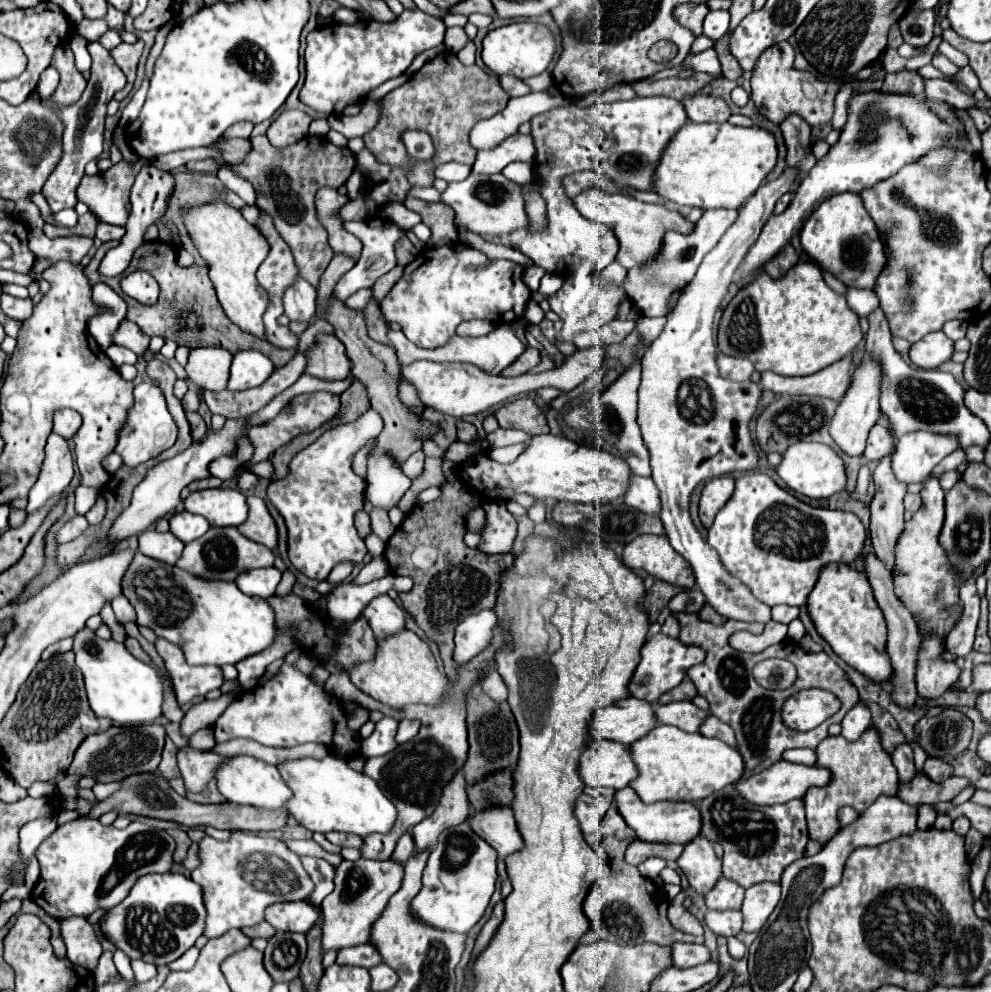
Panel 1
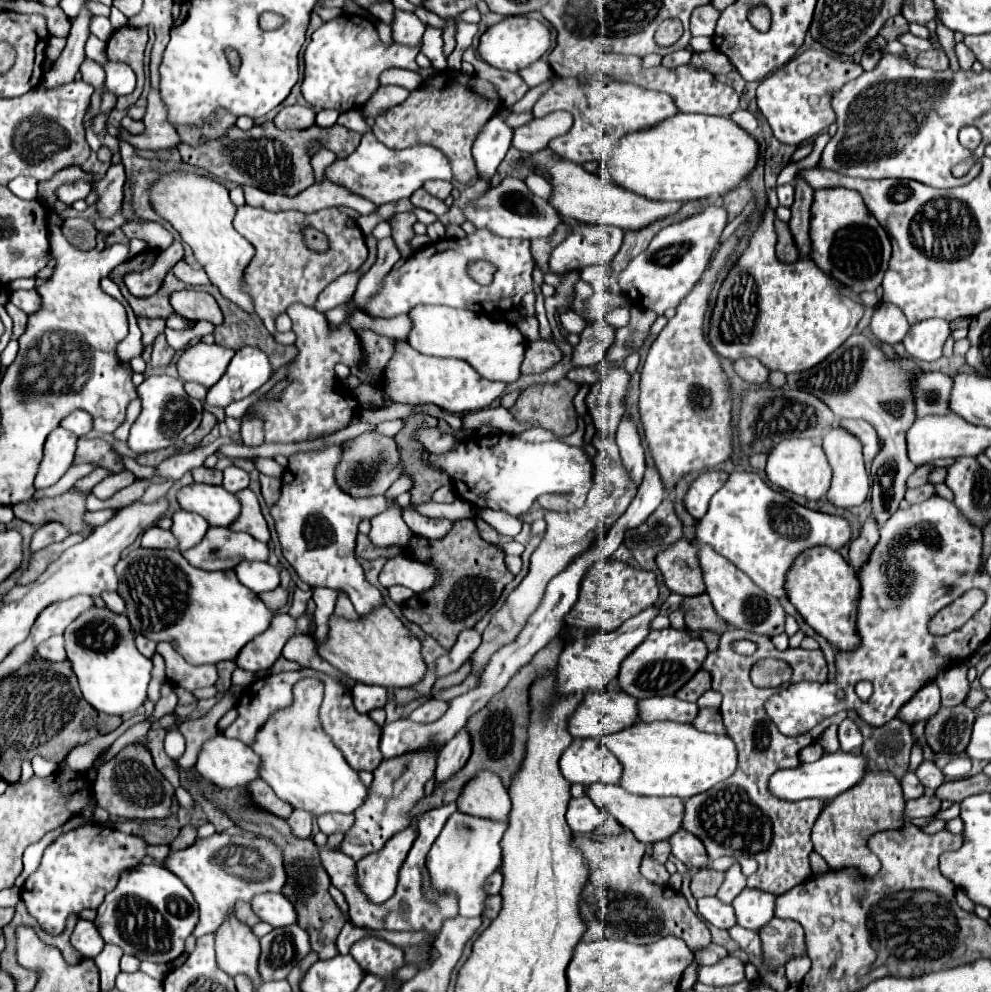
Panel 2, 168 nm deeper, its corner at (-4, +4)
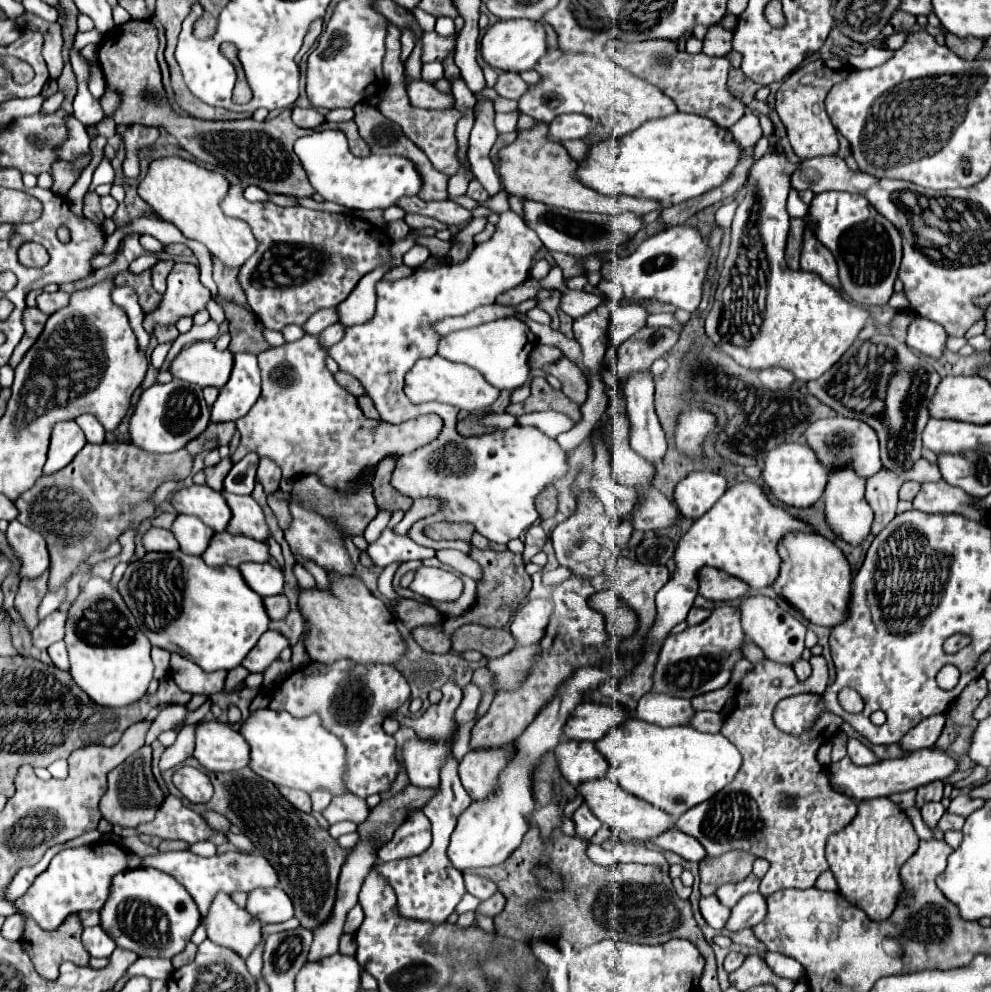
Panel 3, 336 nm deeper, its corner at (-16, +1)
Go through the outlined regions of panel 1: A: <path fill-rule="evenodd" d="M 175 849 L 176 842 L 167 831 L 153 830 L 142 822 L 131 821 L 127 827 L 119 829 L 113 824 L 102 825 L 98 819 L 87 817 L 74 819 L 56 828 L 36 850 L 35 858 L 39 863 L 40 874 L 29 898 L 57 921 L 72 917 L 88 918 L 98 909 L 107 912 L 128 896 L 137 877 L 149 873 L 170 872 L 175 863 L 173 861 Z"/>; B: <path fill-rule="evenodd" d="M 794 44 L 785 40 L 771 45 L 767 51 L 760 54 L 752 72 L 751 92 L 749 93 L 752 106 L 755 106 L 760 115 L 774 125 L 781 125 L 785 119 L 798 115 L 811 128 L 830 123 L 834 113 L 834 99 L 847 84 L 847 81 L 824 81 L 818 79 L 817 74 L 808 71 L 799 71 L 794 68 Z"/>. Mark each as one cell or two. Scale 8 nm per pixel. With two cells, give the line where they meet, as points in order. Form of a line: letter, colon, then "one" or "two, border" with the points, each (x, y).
A: one
B: one

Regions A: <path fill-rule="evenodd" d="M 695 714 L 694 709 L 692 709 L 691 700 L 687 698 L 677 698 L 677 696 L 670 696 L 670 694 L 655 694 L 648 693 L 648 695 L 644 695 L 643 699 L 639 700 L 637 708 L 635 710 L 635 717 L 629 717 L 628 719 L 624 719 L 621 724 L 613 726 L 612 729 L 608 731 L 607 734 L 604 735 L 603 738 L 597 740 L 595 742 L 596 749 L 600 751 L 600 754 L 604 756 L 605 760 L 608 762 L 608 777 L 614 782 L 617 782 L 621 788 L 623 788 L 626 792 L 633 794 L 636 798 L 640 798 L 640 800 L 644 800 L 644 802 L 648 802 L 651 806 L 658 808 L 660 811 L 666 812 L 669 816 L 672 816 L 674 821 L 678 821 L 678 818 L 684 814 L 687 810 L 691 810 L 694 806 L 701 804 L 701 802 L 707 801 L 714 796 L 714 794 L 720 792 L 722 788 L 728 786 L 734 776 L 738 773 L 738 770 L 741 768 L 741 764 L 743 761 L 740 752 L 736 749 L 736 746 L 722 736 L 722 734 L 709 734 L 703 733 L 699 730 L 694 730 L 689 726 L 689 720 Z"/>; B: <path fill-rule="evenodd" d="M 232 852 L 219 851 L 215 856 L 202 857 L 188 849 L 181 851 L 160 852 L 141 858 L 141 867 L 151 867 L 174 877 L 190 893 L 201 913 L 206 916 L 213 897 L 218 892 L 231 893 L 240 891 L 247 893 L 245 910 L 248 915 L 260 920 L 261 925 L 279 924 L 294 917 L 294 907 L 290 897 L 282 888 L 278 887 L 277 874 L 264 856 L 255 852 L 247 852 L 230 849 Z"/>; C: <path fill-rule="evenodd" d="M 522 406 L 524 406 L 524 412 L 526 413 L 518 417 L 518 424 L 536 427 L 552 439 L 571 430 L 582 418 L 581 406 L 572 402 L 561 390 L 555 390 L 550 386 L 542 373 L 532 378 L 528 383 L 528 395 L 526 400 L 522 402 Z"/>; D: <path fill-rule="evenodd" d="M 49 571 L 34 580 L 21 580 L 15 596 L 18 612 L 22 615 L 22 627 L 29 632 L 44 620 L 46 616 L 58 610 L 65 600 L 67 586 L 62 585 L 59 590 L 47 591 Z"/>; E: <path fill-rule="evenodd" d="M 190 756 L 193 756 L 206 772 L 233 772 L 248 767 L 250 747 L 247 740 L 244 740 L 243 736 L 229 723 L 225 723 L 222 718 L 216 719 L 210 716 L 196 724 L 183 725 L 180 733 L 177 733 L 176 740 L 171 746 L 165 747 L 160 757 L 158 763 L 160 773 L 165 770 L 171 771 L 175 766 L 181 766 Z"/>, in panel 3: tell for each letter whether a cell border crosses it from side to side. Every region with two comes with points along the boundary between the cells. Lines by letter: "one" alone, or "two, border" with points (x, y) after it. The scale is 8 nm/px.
A: two, border (634, 717), (661, 726), (688, 725)
B: two, border (277, 885), (255, 887), (246, 892)
C: two, border (526, 413), (554, 410), (565, 413), (576, 422)
D: two, border (47, 591), (38, 604), (37, 615), (39, 620)
E: two, border (195, 724), (194, 740), (193, 755)

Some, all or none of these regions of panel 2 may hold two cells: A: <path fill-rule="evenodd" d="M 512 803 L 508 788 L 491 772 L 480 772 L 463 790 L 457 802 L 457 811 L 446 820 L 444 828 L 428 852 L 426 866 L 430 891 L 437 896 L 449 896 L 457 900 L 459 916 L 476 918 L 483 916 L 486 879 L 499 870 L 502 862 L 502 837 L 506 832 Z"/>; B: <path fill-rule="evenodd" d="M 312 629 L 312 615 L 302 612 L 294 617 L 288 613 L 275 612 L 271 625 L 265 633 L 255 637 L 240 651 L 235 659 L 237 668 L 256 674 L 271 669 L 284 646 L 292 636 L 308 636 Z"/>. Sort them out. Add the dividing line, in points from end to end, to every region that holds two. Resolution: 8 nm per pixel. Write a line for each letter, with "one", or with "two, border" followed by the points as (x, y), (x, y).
A: two, border (457, 811), (482, 818), (506, 824)
B: one

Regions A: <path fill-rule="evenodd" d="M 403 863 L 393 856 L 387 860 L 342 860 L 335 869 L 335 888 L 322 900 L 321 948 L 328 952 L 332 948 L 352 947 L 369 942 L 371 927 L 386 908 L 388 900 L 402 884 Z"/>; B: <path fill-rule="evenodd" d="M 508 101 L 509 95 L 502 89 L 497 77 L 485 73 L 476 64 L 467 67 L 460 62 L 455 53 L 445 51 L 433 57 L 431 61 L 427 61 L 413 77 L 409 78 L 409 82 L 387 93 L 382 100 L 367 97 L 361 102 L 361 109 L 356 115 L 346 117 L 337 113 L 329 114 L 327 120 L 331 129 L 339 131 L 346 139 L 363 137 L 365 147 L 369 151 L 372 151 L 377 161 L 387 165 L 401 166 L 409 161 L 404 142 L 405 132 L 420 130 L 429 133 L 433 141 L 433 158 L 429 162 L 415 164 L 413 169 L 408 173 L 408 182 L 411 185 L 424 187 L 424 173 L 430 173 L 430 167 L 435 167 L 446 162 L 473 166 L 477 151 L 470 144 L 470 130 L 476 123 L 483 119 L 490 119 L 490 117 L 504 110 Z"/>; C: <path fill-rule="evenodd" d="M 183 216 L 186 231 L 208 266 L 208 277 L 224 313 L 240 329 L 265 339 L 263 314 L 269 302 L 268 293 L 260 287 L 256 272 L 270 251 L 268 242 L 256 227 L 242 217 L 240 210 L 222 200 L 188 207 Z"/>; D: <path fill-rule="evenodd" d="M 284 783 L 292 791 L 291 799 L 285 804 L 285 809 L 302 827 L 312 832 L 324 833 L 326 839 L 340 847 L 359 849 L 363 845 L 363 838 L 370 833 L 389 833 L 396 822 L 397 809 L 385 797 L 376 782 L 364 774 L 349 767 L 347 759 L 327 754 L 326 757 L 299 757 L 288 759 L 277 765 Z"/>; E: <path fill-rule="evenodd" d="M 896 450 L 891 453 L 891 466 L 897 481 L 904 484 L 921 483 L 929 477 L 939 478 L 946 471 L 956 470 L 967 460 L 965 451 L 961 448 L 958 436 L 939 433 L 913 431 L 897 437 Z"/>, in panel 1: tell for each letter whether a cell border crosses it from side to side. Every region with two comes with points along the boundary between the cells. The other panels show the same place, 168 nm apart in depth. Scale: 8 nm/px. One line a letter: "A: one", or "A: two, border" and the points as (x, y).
A: one
B: two, border (381, 100), (380, 115), (376, 124), (362, 136)
C: one
D: two, border (324, 833), (329, 830), (337, 830), (351, 832), (362, 838)
E: two, border (961, 448), (957, 448), (948, 454), (928, 474), (929, 476)

